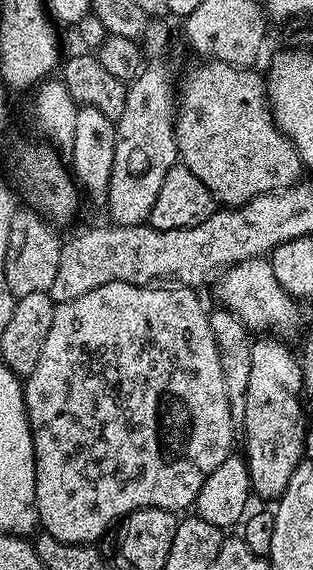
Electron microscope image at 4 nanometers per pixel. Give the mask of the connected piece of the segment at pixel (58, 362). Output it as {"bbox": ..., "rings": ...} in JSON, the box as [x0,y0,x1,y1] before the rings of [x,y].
{"bbox":[23,281,233,545],"rings":[[[118,281],[117,283],[105,283],[105,287],[97,287],[93,291],[85,291],[85,295],[81,295],[77,299],[69,299],[56,304],[53,311],[53,323],[49,326],[49,335],[45,335],[45,347],[41,347],[41,359],[37,359],[37,367],[33,367],[31,376],[26,378],[23,390],[23,398],[27,404],[27,422],[31,425],[31,438],[35,448],[35,506],[39,512],[39,525],[42,532],[53,535],[53,539],[61,539],[65,543],[73,543],[74,545],[89,545],[98,542],[97,539],[103,532],[106,534],[118,522],[119,518],[127,516],[128,513],[132,513],[135,509],[190,510],[195,504],[197,491],[201,489],[201,483],[205,483],[205,479],[209,479],[209,475],[213,475],[213,470],[220,463],[225,463],[227,457],[232,456],[231,428],[233,428],[233,422],[231,420],[229,401],[225,395],[225,381],[221,379],[221,359],[217,355],[215,336],[209,327],[208,310],[206,308],[203,309],[203,305],[199,302],[199,297],[195,293],[198,292],[192,291],[187,287],[148,287]]]}

